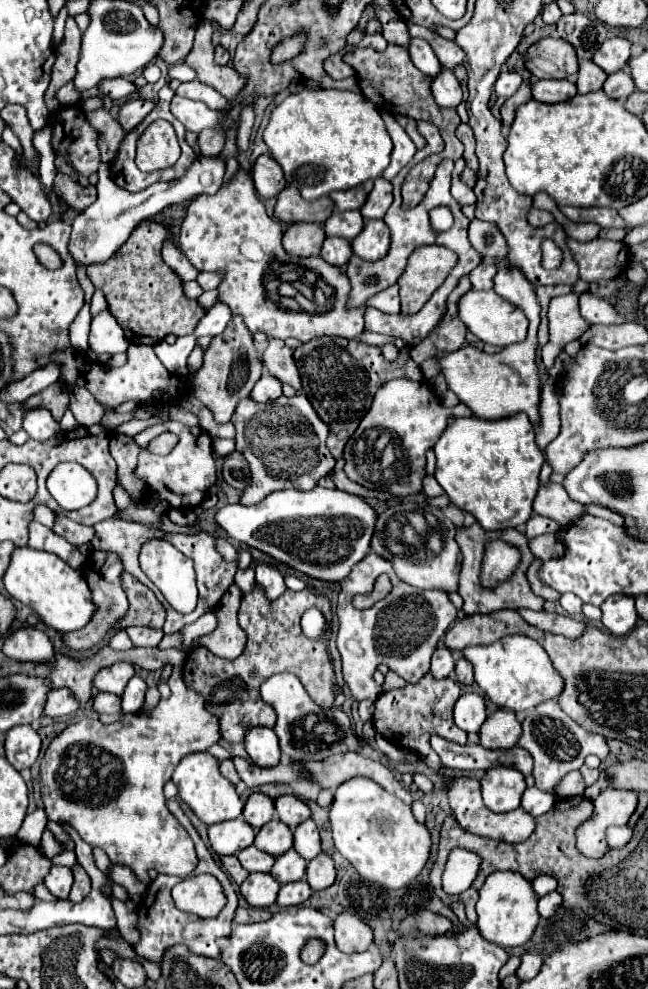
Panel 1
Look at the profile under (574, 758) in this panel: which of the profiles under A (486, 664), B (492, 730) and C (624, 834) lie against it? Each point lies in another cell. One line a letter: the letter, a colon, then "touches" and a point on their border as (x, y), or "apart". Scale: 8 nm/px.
A: touches (541, 703)
B: touches (520, 734)
C: apart

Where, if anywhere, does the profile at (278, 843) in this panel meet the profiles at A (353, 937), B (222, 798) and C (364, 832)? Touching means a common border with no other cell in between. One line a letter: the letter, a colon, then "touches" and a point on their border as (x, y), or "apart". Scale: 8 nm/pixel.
A: apart
B: apart
C: apart

